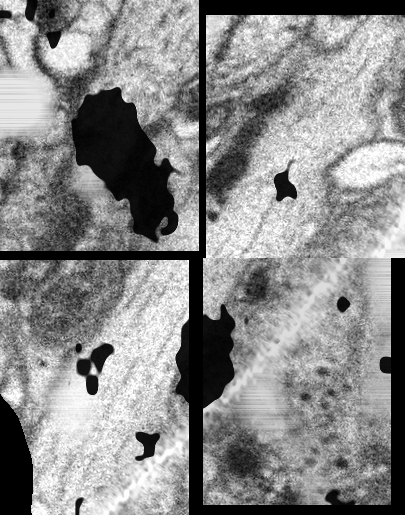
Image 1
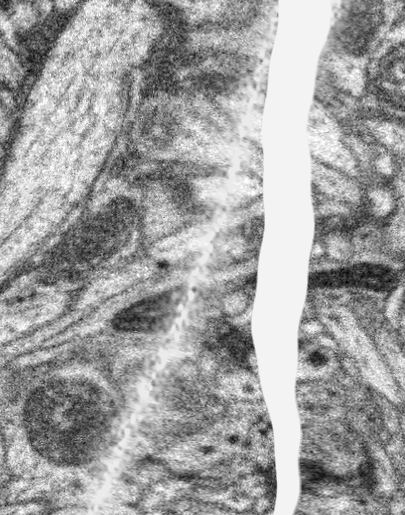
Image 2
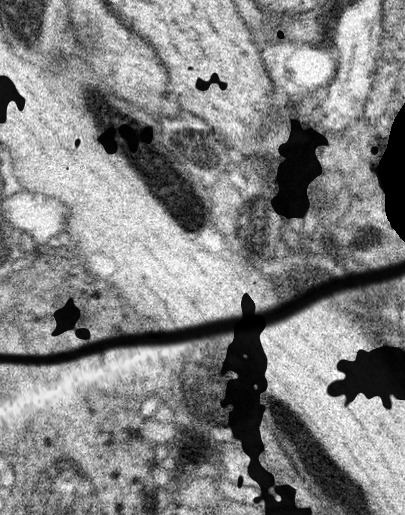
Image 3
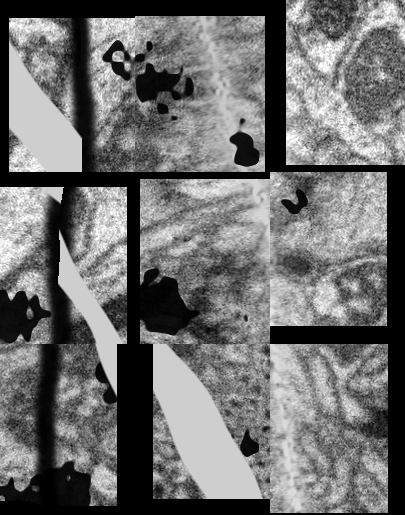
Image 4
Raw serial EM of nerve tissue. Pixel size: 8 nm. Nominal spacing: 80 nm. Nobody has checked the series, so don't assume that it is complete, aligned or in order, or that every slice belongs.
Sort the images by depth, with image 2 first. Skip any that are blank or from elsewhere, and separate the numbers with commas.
2, 4, 1, 3

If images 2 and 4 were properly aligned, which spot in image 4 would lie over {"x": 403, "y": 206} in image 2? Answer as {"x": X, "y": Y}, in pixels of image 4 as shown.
{"x": 324, "y": 192}

